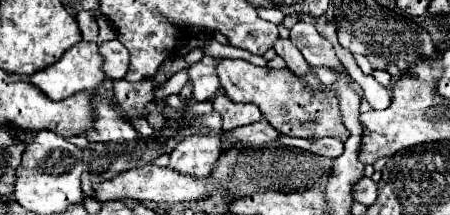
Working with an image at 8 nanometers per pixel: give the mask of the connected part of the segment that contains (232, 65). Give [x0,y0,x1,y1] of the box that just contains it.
[218,59,350,141]

